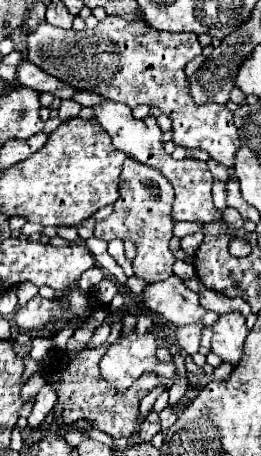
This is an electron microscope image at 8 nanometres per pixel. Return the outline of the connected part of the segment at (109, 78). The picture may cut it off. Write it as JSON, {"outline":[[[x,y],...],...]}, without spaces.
{"outline":[[[106,16],[94,30],[86,32],[74,32],[74,30],[52,30],[48,22],[42,22],[36,32],[28,34],[28,60],[40,66],[50,76],[72,84],[80,90],[92,90],[98,94],[104,94],[106,98],[114,102],[124,102],[132,108],[138,104],[158,106],[164,114],[172,120],[172,140],[178,146],[186,148],[200,148],[210,154],[212,160],[224,164],[226,168],[234,168],[234,156],[240,150],[240,136],[236,132],[236,126],[232,122],[232,112],[226,110],[226,106],[220,104],[192,104],[192,96],[188,92],[188,76],[184,74],[184,68],[190,60],[194,60],[202,52],[202,46],[196,40],[196,34],[192,32],[160,32],[150,28],[142,20],[128,20],[120,16]]]}

